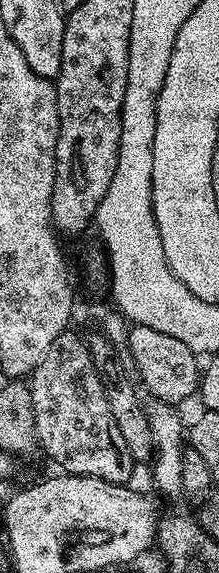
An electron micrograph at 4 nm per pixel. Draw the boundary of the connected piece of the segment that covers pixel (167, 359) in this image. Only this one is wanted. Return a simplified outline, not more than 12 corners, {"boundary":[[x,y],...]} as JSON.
{"boundary":[[133,325],[126,354],[151,397],[181,404],[202,366],[182,340]]}

